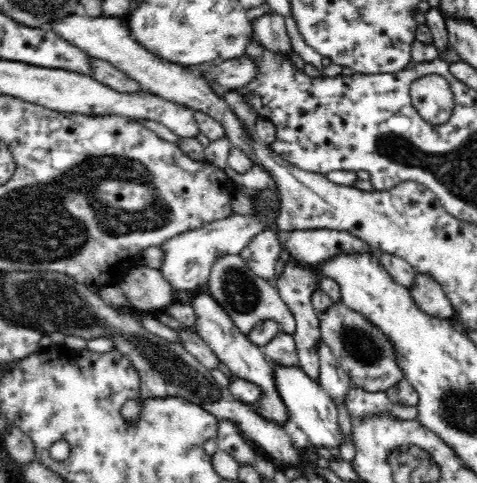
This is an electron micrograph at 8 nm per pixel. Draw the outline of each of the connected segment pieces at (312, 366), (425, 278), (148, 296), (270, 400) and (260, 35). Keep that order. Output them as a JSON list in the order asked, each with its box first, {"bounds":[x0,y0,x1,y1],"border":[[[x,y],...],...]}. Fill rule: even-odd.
[{"bounds":[274,256,322,382],"border":[[[290,256],[290,260],[285,265],[282,274],[280,274],[278,280],[274,283],[280,298],[288,305],[296,321],[296,328],[292,335],[297,348],[298,367],[308,373],[308,376],[311,376],[315,382],[318,382],[318,376],[320,376],[320,363],[317,350],[321,342],[321,332],[319,329],[319,316],[313,307],[311,296],[319,288],[321,278],[322,276],[317,275],[314,266],[300,263],[300,261],[296,261],[294,257]]]},{"bounds":[409,273,455,319],"border":[[[417,273],[409,289],[417,307],[432,317],[447,319],[455,315],[444,289],[430,275]]]},{"bounds":[118,267,176,311],"border":[[[134,267],[118,285],[128,297],[128,303],[140,311],[164,311],[176,301],[172,296],[173,286],[158,269]]]},{"bounds":[191,289,289,426],"border":[[[205,289],[197,291],[196,296],[192,298],[191,305],[195,312],[195,326],[197,333],[208,343],[208,346],[218,356],[220,362],[228,366],[230,372],[236,377],[248,380],[260,387],[262,396],[258,402],[252,405],[254,409],[264,418],[272,423],[284,426],[286,419],[289,418],[284,401],[280,398],[275,385],[275,372],[272,363],[263,354],[262,348],[254,344],[233,322],[230,315],[220,307],[216,299]]]},{"bounds":[251,12,293,55],"border":[[[274,12],[272,14],[265,14],[264,16],[254,20],[251,28],[251,41],[256,41],[262,45],[264,49],[280,55],[289,55],[293,50],[290,36],[286,33],[285,19],[282,15]]]}]

